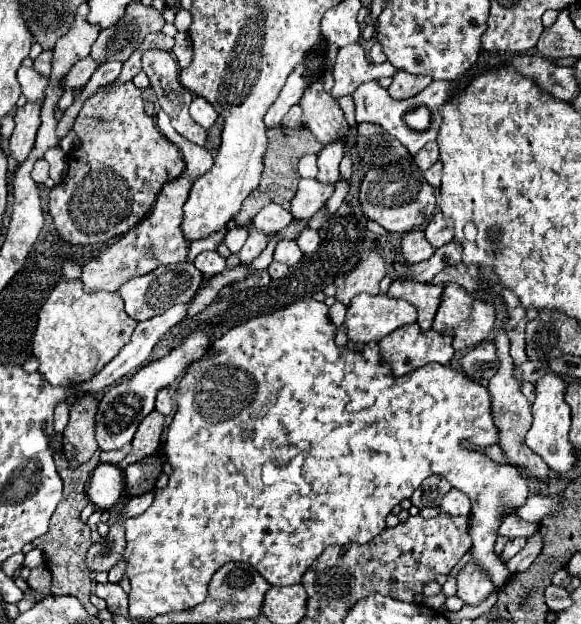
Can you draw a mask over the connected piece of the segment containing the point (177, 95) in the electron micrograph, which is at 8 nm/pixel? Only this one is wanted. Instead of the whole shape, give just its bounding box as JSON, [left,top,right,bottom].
[143,49,207,145]

